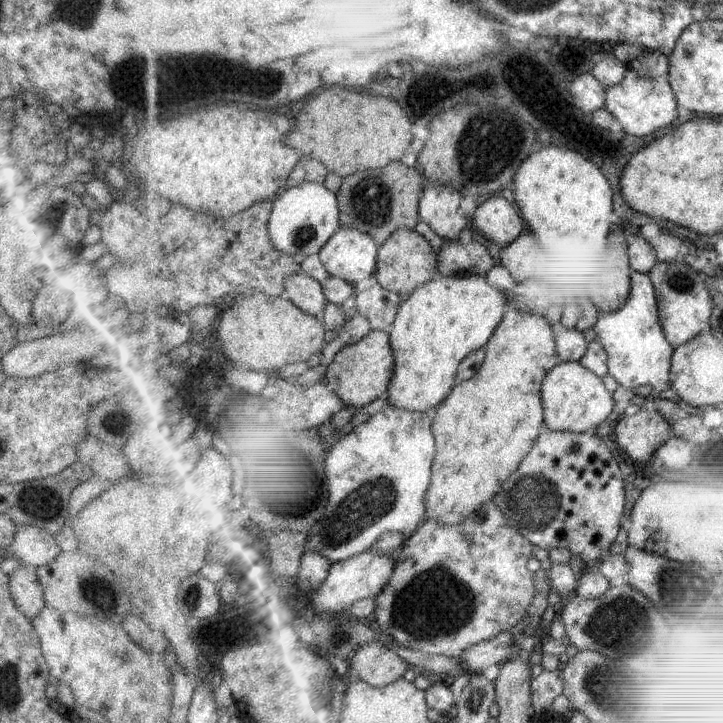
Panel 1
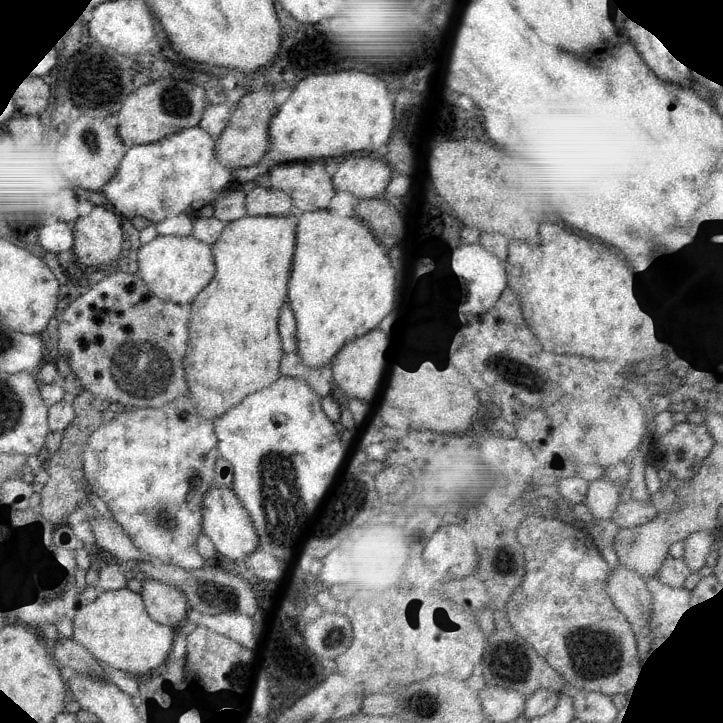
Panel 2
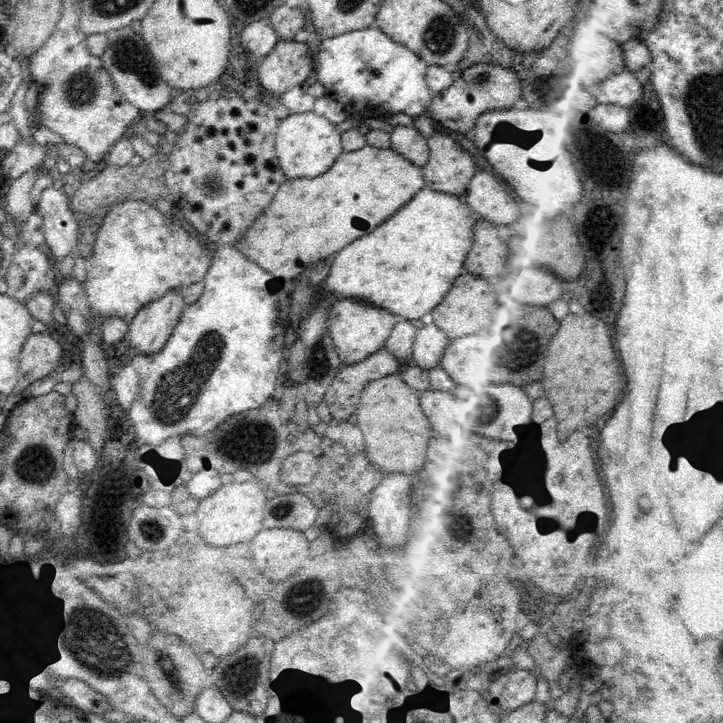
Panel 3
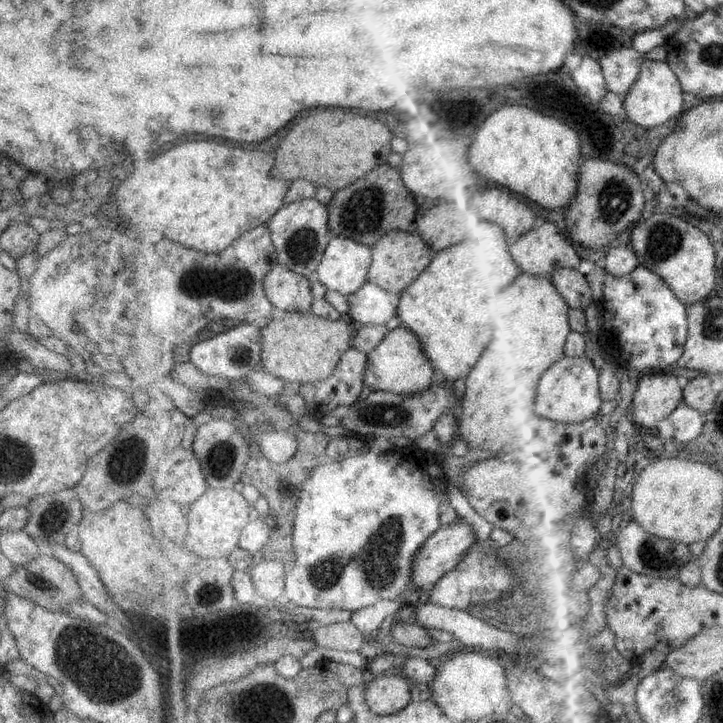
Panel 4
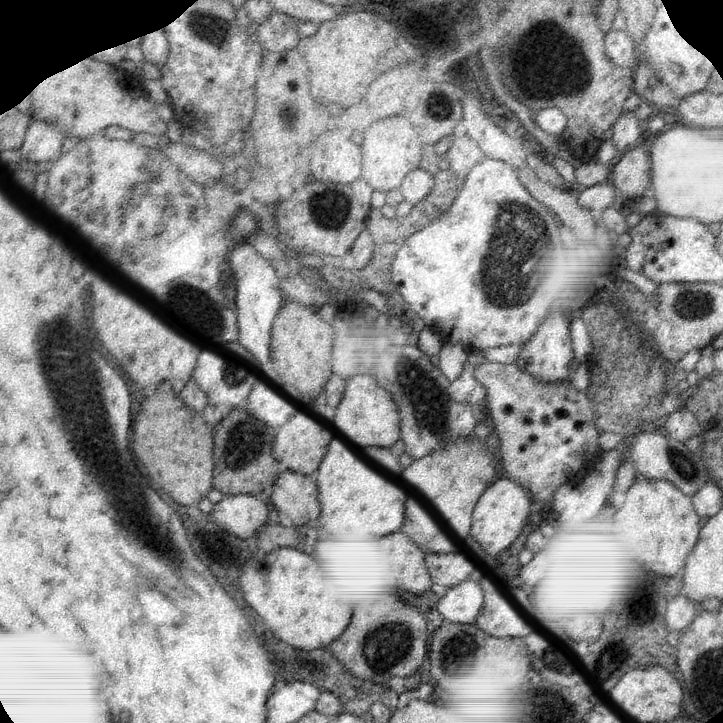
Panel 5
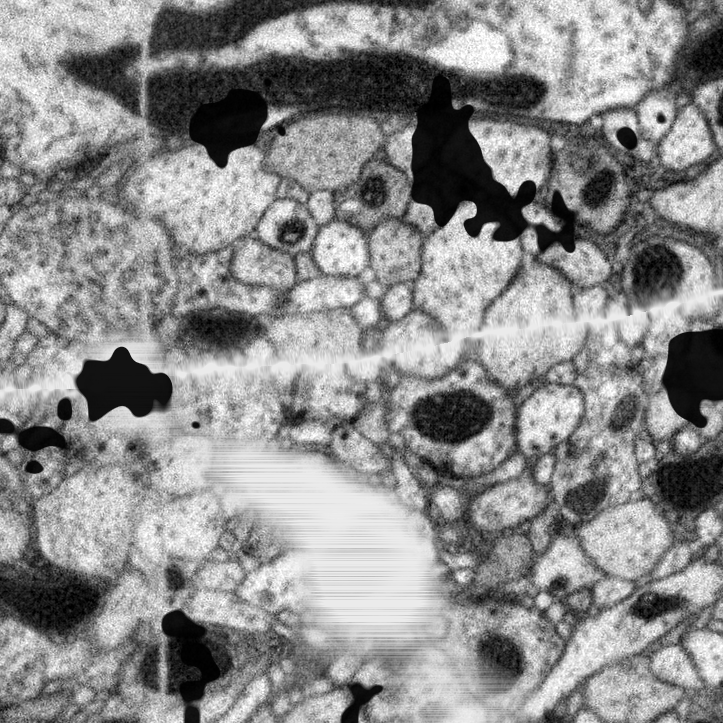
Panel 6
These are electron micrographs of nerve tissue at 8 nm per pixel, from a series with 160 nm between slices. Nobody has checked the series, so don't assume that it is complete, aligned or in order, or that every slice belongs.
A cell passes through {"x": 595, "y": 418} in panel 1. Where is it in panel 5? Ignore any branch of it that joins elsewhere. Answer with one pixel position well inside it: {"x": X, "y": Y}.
{"x": 500, "y": 519}

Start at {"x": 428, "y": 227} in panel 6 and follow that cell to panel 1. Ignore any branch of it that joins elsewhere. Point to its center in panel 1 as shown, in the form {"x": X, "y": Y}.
{"x": 454, "y": 259}

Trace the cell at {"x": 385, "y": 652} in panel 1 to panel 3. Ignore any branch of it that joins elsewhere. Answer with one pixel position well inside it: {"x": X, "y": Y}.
{"x": 41, "y": 352}

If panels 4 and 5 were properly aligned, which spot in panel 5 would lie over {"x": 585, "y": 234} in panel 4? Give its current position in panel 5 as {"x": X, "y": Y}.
{"x": 410, "y": 601}

